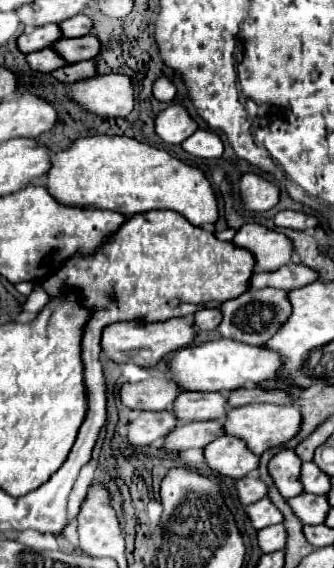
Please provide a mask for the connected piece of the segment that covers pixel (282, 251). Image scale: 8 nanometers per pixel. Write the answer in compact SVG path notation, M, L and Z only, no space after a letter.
M254 222L244 224L236 232L232 242L238 248L250 250L256 258L256 266L268 272L278 270L284 264L288 264L294 252L294 246L292 242L288 242L288 236L284 236L282 232L270 230L262 224L254 224Z

